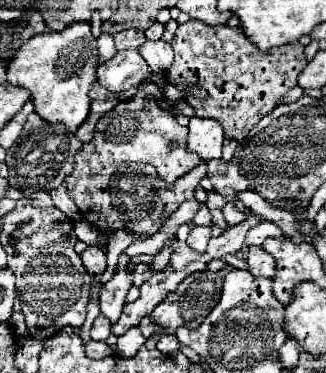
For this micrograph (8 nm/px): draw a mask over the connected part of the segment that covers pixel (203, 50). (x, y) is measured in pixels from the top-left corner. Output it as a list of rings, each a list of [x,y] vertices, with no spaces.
[[[189,20],[177,28],[177,38],[171,46],[175,58],[163,74],[169,84],[177,86],[181,100],[195,110],[197,118],[213,118],[223,126],[223,160],[233,158],[235,148],[249,130],[281,104],[285,92],[297,86],[297,76],[307,66],[299,42],[261,52],[251,46],[239,26],[203,26]]]

